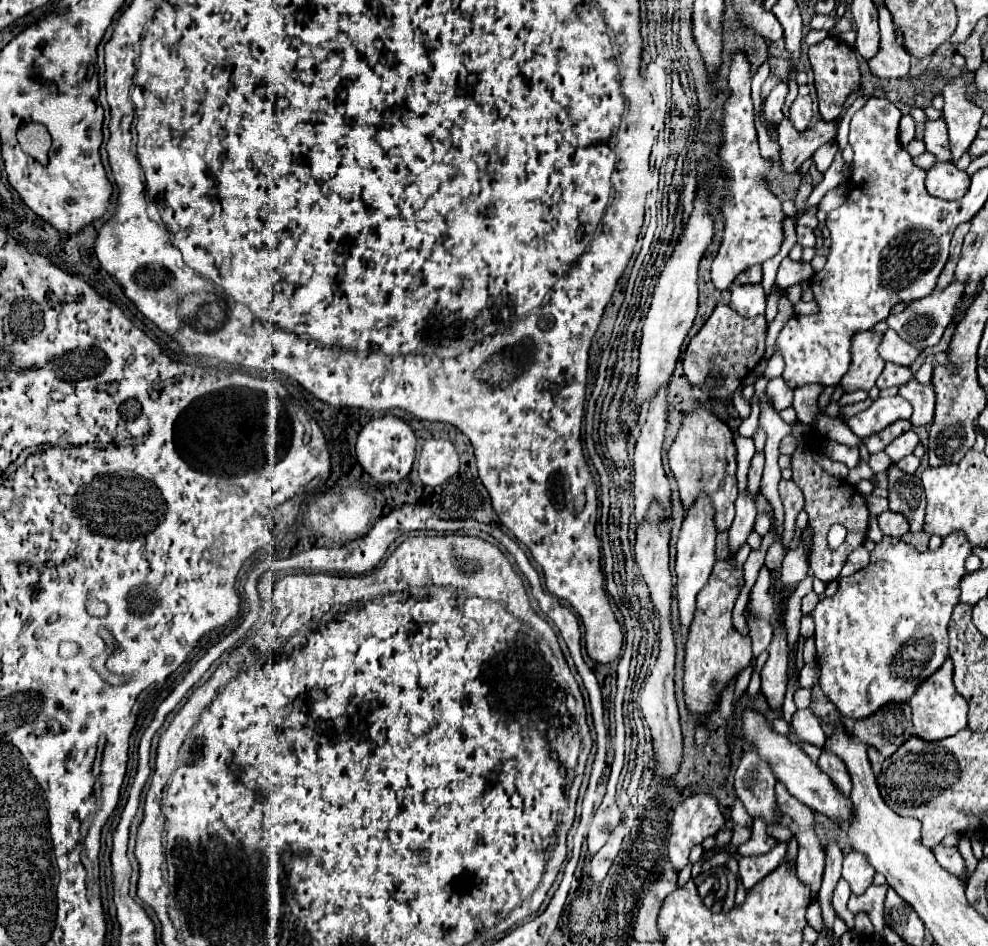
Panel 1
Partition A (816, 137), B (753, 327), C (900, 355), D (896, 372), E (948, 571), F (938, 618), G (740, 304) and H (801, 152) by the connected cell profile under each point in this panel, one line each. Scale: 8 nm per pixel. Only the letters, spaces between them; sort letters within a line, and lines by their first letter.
A H
B
C
D
E F
G

